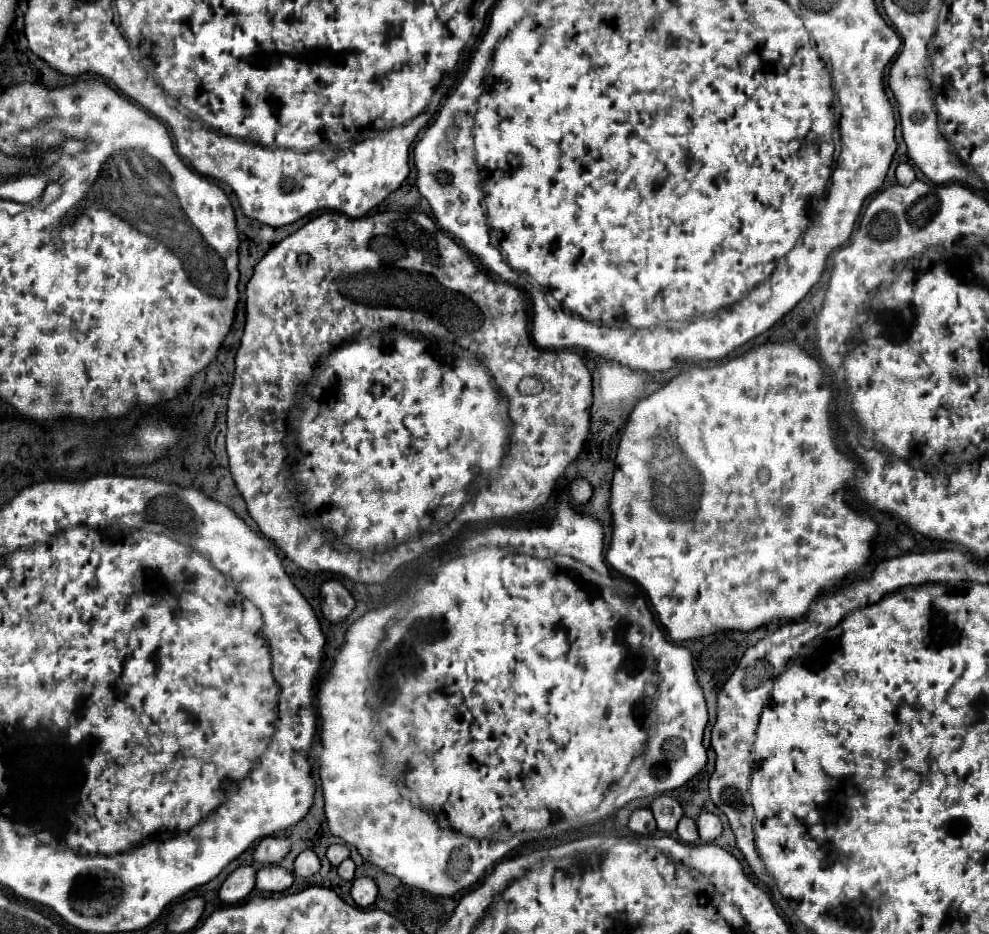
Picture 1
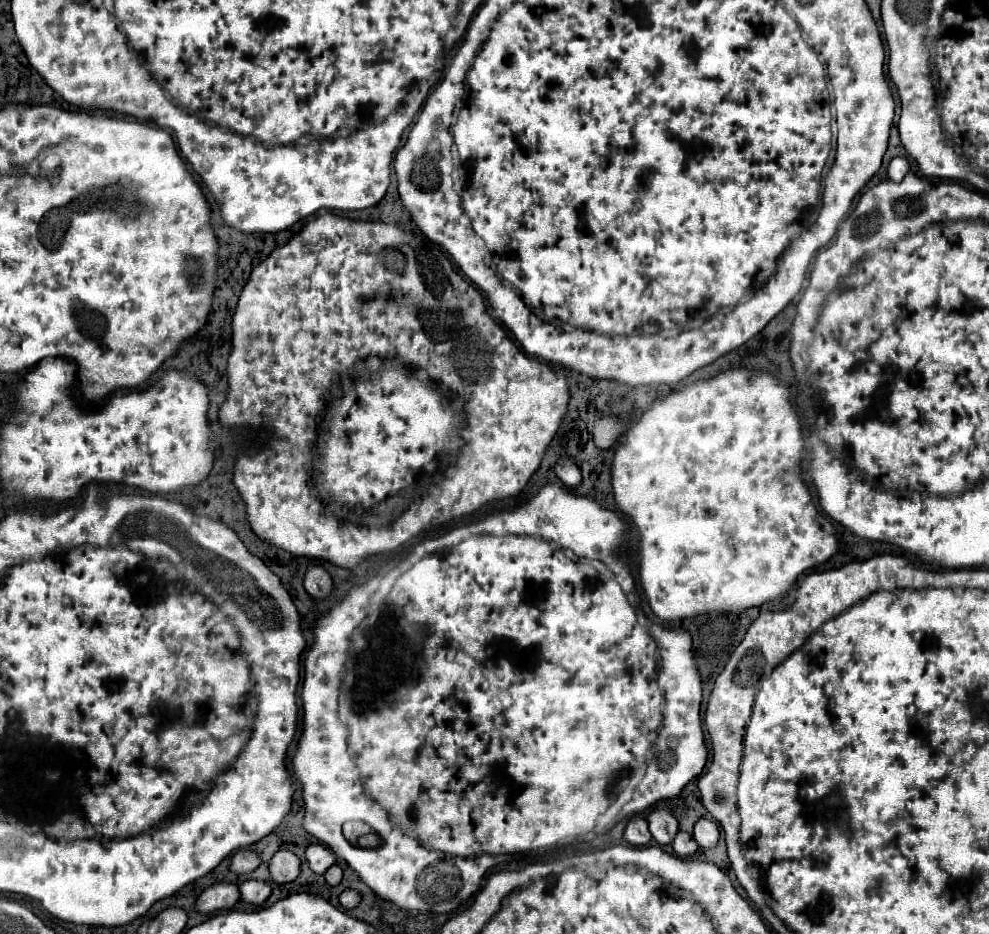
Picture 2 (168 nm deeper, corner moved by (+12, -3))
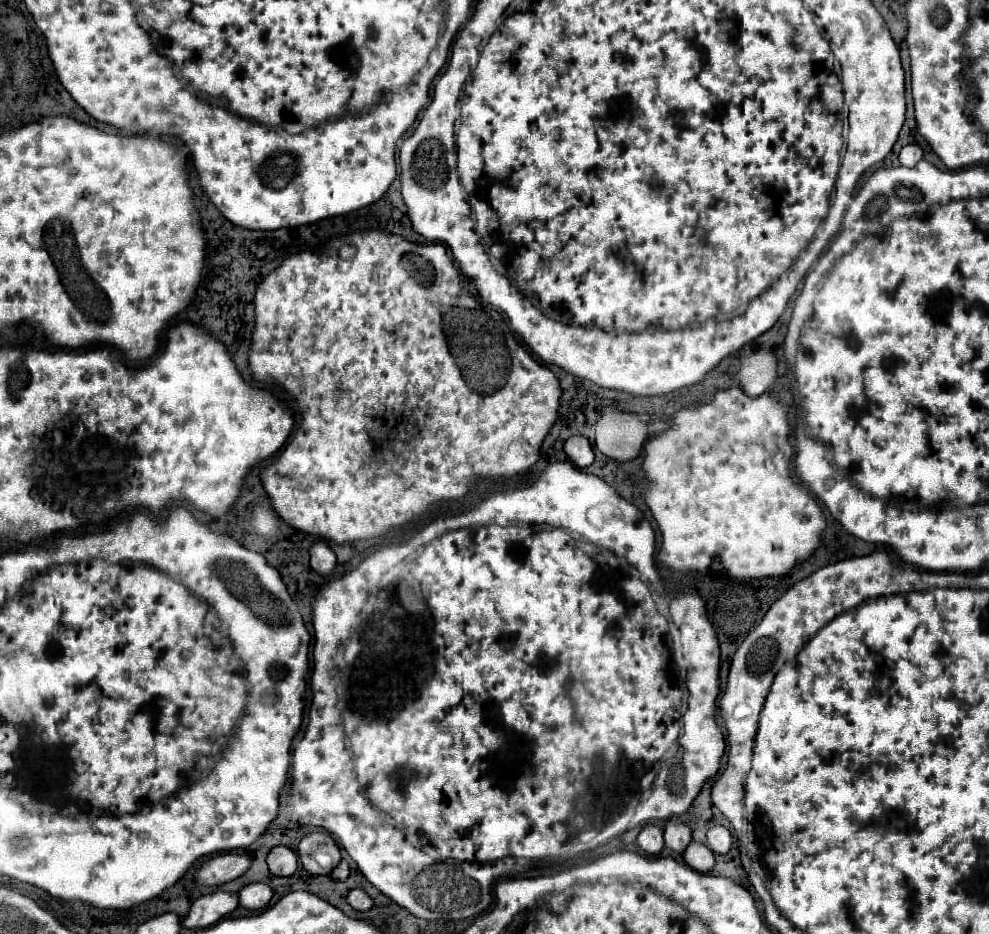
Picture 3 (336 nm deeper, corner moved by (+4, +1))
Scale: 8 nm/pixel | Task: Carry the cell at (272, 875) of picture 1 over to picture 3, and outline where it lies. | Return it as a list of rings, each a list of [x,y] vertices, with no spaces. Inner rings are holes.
[[[250,883],[238,893],[238,901],[244,909],[262,911],[272,899],[272,889],[266,883]]]

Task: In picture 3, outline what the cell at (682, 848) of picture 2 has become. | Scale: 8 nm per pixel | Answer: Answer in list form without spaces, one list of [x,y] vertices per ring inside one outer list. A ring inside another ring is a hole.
[[[700,843],[688,845],[688,849],[684,851],[684,861],[698,873],[710,873],[716,865],[712,849],[708,849],[706,845],[700,845]]]

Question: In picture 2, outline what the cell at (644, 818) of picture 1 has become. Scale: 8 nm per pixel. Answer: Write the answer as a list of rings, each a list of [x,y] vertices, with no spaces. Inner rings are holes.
[[[636,815],[636,817],[632,817],[628,821],[628,825],[624,829],[624,839],[630,845],[636,845],[636,847],[642,847],[652,839],[652,835],[648,831],[648,823],[646,823],[646,819],[642,815]]]

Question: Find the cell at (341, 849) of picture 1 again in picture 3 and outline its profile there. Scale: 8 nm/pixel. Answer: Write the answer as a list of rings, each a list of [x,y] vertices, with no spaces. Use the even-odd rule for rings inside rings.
[[[308,833],[298,845],[298,857],[306,871],[314,875],[330,875],[330,871],[340,863],[340,849],[336,841],[324,833]]]

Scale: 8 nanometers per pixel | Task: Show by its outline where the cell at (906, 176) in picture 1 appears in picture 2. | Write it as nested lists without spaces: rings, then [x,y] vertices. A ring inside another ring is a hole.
[[[894,157],[888,165],[888,177],[896,183],[900,183],[900,179],[904,179],[904,175],[908,173],[908,161],[904,157]]]

